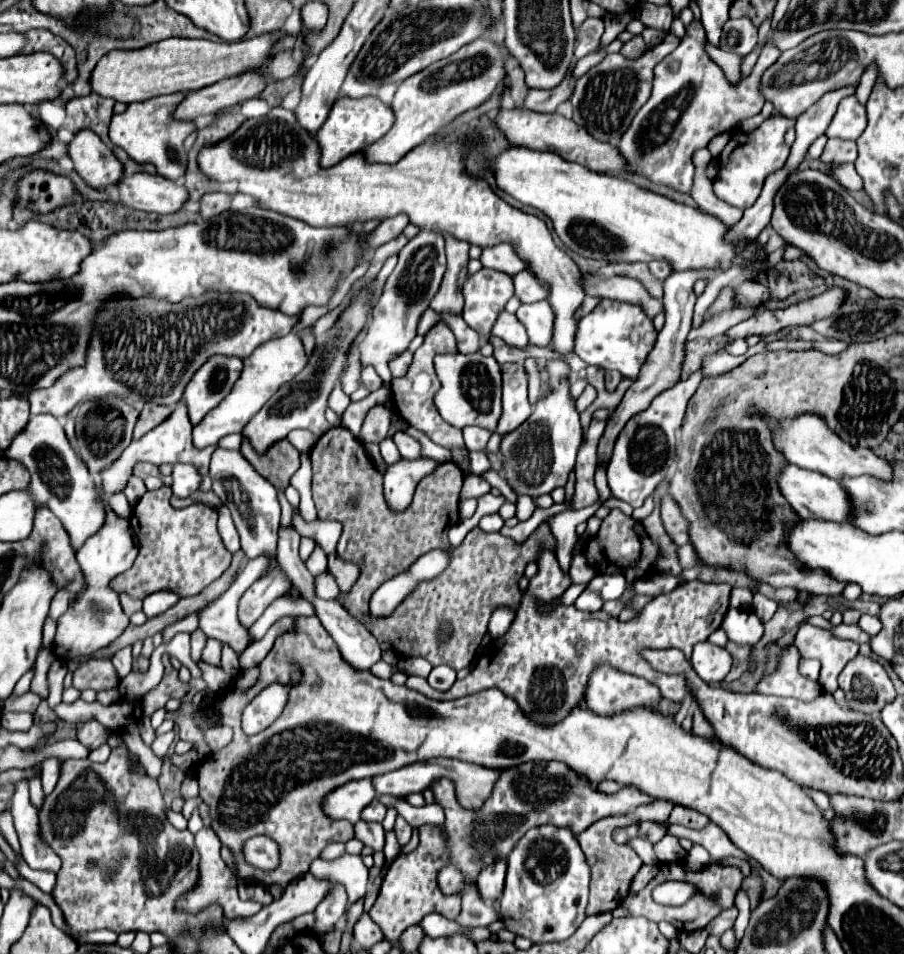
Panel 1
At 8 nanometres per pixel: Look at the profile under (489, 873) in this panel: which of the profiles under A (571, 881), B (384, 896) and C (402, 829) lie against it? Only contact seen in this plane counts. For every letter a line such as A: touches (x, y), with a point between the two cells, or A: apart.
A: touches (504, 880)
B: touches (488, 865)
C: apart

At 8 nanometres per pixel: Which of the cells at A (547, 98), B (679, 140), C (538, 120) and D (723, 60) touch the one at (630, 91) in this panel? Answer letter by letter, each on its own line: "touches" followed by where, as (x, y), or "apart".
A: touches (573, 90)
B: touches (650, 92)
C: touches (592, 135)
D: apart

